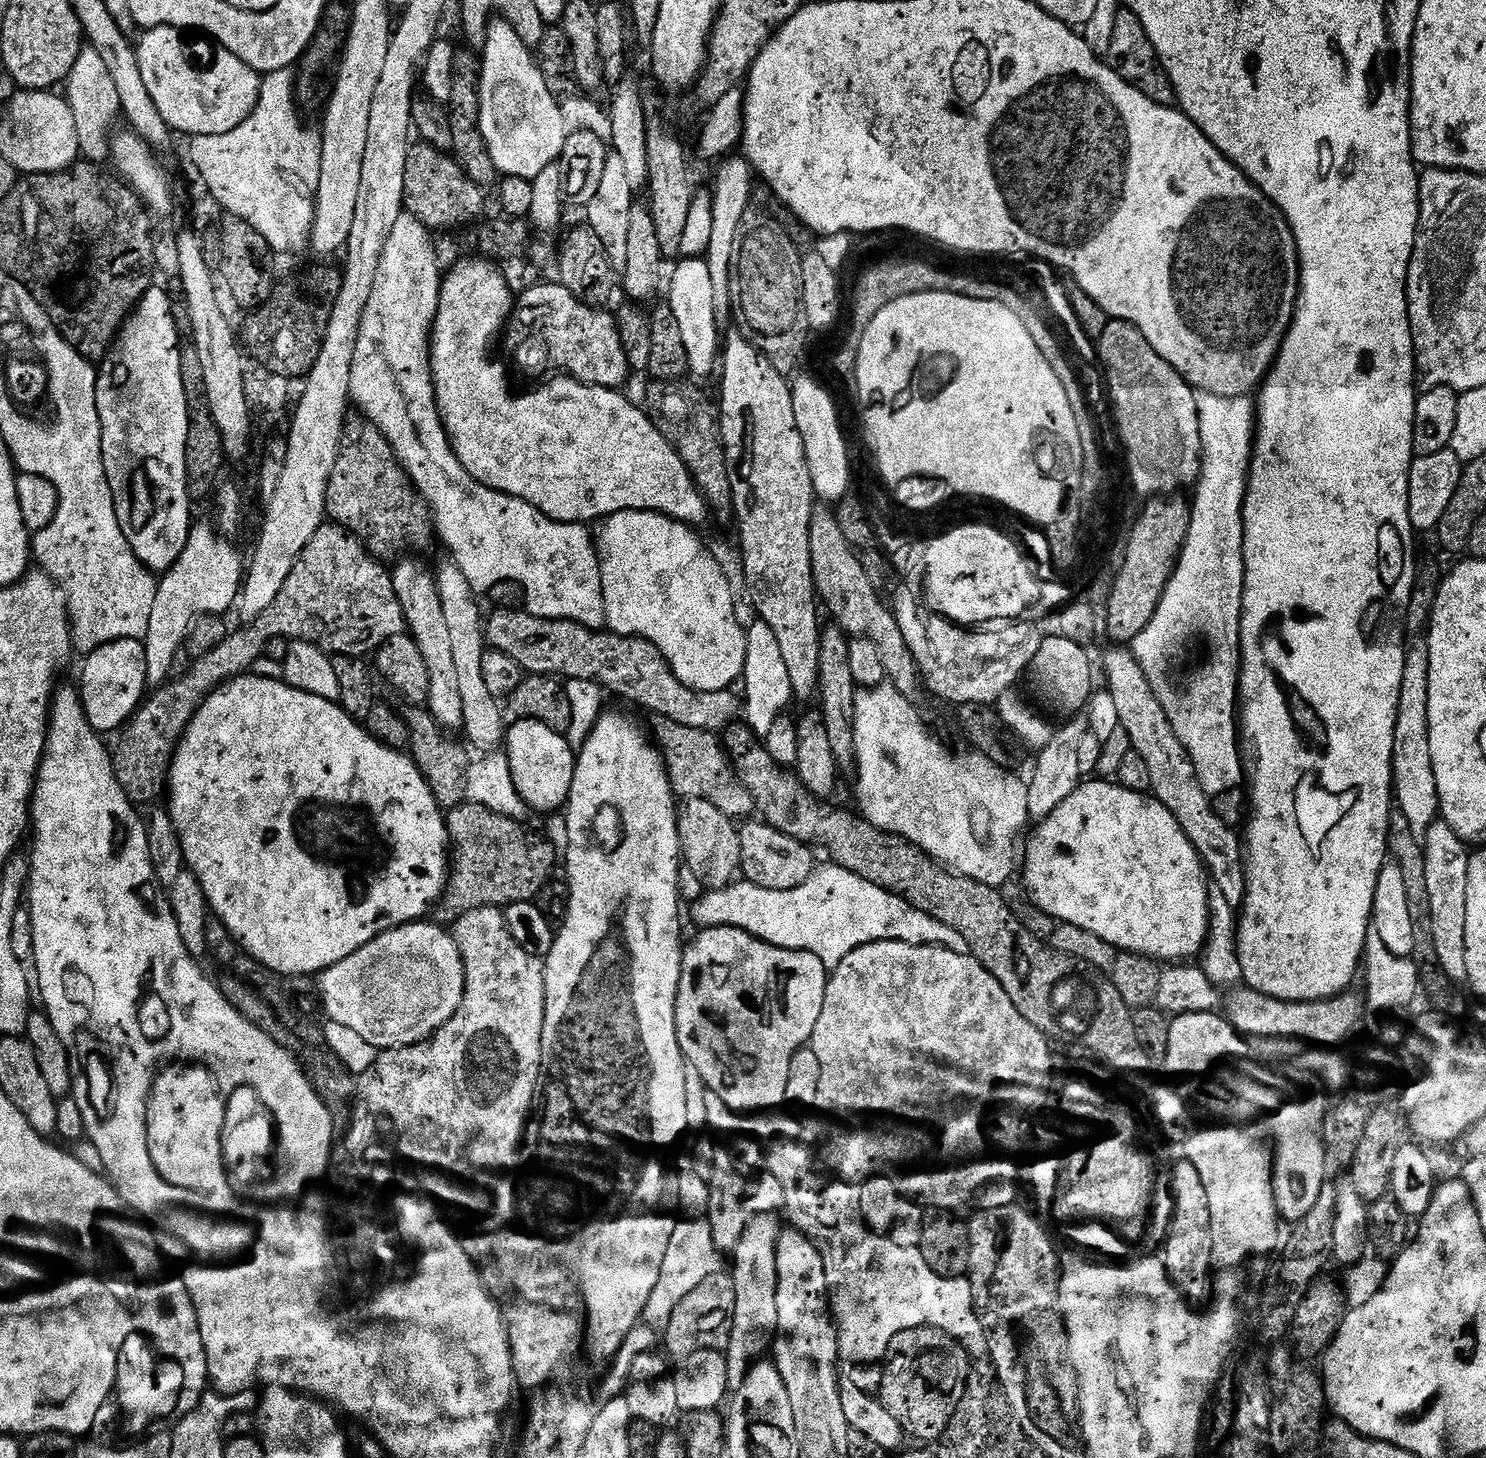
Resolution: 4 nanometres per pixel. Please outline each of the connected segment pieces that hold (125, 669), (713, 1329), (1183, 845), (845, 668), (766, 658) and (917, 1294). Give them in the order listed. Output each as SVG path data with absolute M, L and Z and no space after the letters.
M111 640L109 644L98 646L98 650L87 653L85 660L88 661L80 672L78 691L86 718L97 732L115 733L136 715L137 708L146 696L144 688L149 687L144 645L139 640Z
M727 1271L715 1272L702 1286L697 1286L678 1302L674 1310L674 1318L670 1318L670 1326L663 1333L662 1344L668 1347L667 1355L673 1361L683 1362L702 1350L719 1352L727 1349L734 1322L734 1282Z
M1092 778L1081 783L1080 787L1074 790L1074 794L1070 794L1070 798L1066 798L1054 810L1054 814L1039 821L1035 827L1036 833L1032 837L1030 837L1031 835L1027 837L1026 847L1022 852L1022 876L1024 872L1024 884L1028 887L1033 902L1046 915L1053 916L1054 921L1061 924L1073 924L1086 931L1092 931L1106 942L1112 943L1120 952L1136 952L1138 955L1152 957L1153 960L1159 962L1184 962L1195 957L1203 948L1204 939L1208 933L1208 885L1210 880L1206 875L1204 862L1194 850L1190 838L1186 838L1186 834L1182 830L1182 826L1178 826L1174 814L1170 814L1170 810L1166 810L1166 806L1162 806L1162 802L1158 802L1155 796L1126 790L1119 784L1109 782L1104 778Z
M829 624L823 627L819 640L819 686L817 688L822 723L826 726L832 753L838 764L839 773L848 776L855 773L856 735L854 734L854 714L856 713L856 694L858 685L851 673L849 637L841 626Z
M759 618L753 619L753 624L750 623L746 628L746 662L744 663L744 674L742 677L742 685L744 684L744 692L742 691L742 716L746 721L749 728L757 737L764 738L767 732L770 730L770 726L773 725L780 715L789 711L788 703L793 703L794 697L792 694L792 687L790 686L790 670L786 670L786 661L782 658L782 649L778 646L778 638L774 635L774 630L770 630L770 626L766 626L766 622Z
M801 1144L799 1148L788 1148L788 1168L804 1180L804 1184L796 1184L796 1221L791 1224L795 1231L815 1244L820 1252L822 1262L826 1266L826 1278L830 1289L830 1307L832 1319L835 1320L840 1343L840 1355L849 1365L870 1364L880 1362L887 1357L894 1338L902 1334L902 1330L914 1330L925 1327L924 1315L929 1312L933 1321L940 1322L944 1311L953 1304L960 1308L960 1316L968 1320L972 1312L968 1307L972 1304L972 1284L968 1278L949 1278L934 1274L926 1262L926 1258L916 1249L902 1249L896 1246L885 1235L876 1235L867 1227L859 1209L860 1189L855 1183L839 1178L829 1179L828 1184L820 1184L820 1180L812 1180L812 1176L804 1176L804 1160L808 1160L811 1147Z

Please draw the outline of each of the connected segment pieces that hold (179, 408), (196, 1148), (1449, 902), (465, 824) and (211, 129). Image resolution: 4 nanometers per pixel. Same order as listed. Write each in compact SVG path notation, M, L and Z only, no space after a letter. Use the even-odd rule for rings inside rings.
M153 286L124 321L120 335L112 341L112 347L99 365L96 378L96 405L102 426L102 458L106 478L114 494L118 522L136 557L157 574L168 572L174 562L178 562L194 523L194 501L188 494L186 478L188 399L182 386L181 355L182 343L176 320L172 317L172 300L166 289Z
M186 1064L158 1078L152 1086L151 1114L155 1115L152 1120L152 1156L156 1156L160 1170L168 1180L188 1184L188 1188L220 1188L220 1180L230 1180L230 1177L222 1154L226 1100L223 1095L220 1097L221 1085L217 1077L211 1069ZM164 1116L176 1116L176 1120L164 1120Z
M1438 818L1422 837L1426 862L1426 890L1429 891L1431 936L1436 960L1449 981L1463 983L1466 970L1467 883L1469 881L1470 850L1467 843L1443 818Z
M465 802L447 809L450 871L438 912L449 918L479 908L527 904L548 884L558 864L558 850L547 835L531 832L528 824L494 813L486 806Z
M158 26L147 29L141 36L144 37L135 45L138 67L150 98L173 133L185 132L188 138L230 134L230 130L242 126L242 122L250 118L260 101L262 76L246 66L242 58L220 50L212 68L199 72L188 61L181 29Z

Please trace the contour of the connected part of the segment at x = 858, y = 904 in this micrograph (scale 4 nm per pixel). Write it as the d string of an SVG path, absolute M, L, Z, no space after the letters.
M831 862L816 866L806 882L792 890L766 890L747 882L733 882L727 888L713 888L700 895L704 896L697 898L692 916L701 929L730 926L746 930L767 944L814 954L829 970L838 967L846 954L879 940L933 944L939 948L960 940L958 930Z

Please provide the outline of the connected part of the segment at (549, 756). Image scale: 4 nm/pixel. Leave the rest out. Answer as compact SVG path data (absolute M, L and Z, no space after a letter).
M517 719L506 732L506 753L510 774L521 799L529 809L552 814L568 802L570 786L574 782L577 753L569 746L568 737L556 733L549 726L532 719Z

